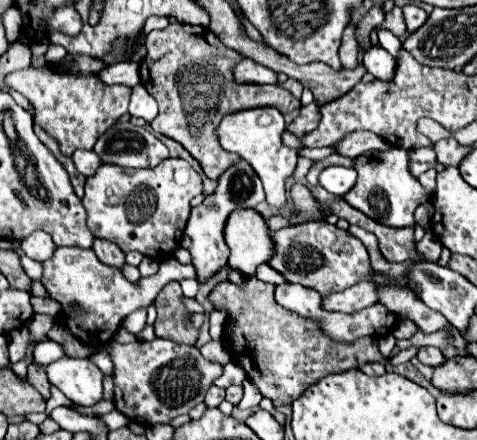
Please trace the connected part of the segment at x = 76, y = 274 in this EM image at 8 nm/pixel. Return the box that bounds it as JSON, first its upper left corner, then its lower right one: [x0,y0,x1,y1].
[43,247,197,347]

